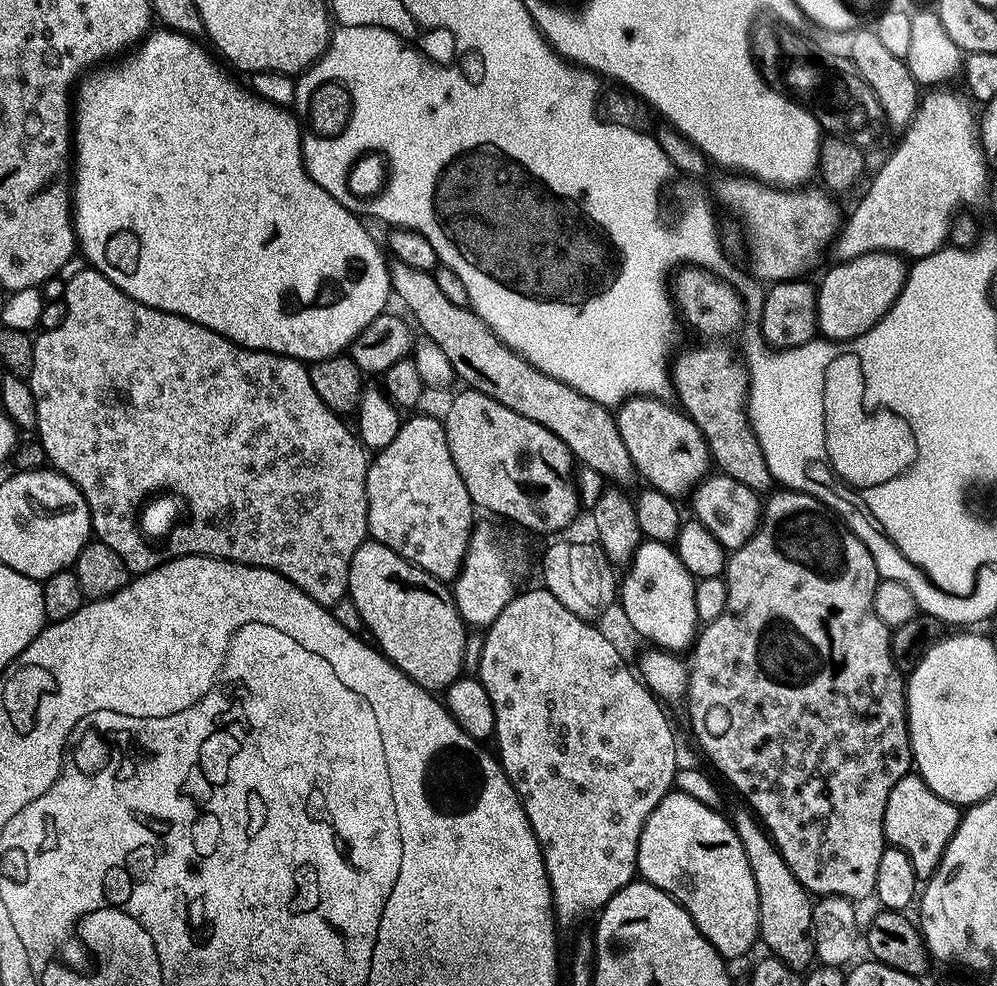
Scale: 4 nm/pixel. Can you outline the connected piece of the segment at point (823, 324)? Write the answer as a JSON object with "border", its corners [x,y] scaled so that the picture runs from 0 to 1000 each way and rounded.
{"border":[[[874,256],[836,269],[818,292],[818,332],[827,345],[856,345],[872,337],[897,310],[913,272],[898,256]]]}

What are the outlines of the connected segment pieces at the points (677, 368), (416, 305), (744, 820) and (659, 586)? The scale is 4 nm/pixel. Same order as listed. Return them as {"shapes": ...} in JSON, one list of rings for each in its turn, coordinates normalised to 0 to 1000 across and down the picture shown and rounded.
{"shapes":[[[[726,349],[694,353],[672,373],[672,384],[681,413],[704,436],[714,470],[725,482],[752,493],[759,501],[775,498],[776,488],[768,473],[764,452],[750,426],[750,371]]],[[[394,263],[389,277],[396,303],[401,303],[409,311],[410,318],[417,324],[416,332],[421,332],[428,344],[434,345],[443,353],[454,371],[458,386],[466,385],[464,388],[468,392],[495,404],[495,408],[504,408],[504,412],[512,412],[512,416],[524,420],[524,424],[532,424],[532,428],[548,432],[548,436],[560,440],[560,444],[568,448],[575,463],[585,474],[596,477],[615,492],[627,497],[633,496],[633,491],[640,487],[636,465],[632,465],[632,456],[628,456],[628,448],[624,448],[624,440],[620,440],[617,421],[607,411],[596,409],[592,404],[588,404],[588,400],[576,396],[576,391],[566,389],[560,383],[552,383],[552,379],[540,375],[512,351],[505,349],[492,331],[480,318],[474,316],[472,311],[455,310],[455,306],[451,306],[447,298],[443,298],[443,290],[439,290],[433,276],[420,276],[415,274],[415,270],[407,270],[407,266]]],[[[742,817],[738,825],[733,825],[732,831],[748,862],[748,874],[752,874],[752,882],[760,899],[761,952],[770,960],[769,965],[788,980],[797,984],[809,983],[819,973],[813,943],[815,906],[806,902],[800,890],[796,890],[792,878],[788,878],[784,866],[774,855],[774,849],[749,818]]],[[[647,547],[629,573],[630,581],[620,592],[620,612],[626,617],[643,650],[682,663],[693,658],[700,641],[696,619],[698,588],[678,563],[674,552]]]]}

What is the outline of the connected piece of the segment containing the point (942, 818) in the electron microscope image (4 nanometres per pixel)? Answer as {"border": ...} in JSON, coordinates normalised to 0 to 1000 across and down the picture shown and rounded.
{"border":[[[912,785],[903,790],[897,801],[893,801],[893,810],[889,812],[887,851],[894,859],[903,860],[910,866],[920,889],[928,894],[935,889],[953,850],[957,850],[964,827],[960,816],[949,809],[941,809],[923,786]]]}

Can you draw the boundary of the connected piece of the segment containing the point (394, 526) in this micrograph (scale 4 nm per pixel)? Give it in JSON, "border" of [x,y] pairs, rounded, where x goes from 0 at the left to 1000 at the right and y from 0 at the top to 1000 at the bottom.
{"border":[[[413,422],[402,429],[395,448],[372,463],[367,501],[372,547],[389,554],[434,586],[456,589],[473,544],[475,512],[459,473],[455,473],[455,465],[451,465],[447,436],[438,423]]]}

